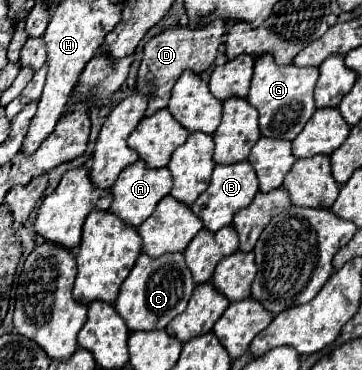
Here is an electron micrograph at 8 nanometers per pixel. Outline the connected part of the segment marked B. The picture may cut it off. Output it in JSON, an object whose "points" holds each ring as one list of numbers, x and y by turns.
{"points":[[241,161,237,165,217,165,213,169,213,175,211,175,211,183,209,187,197,197,197,201,191,205,191,211,203,221,205,229,209,229,211,233,231,225,233,221,233,215,247,207,255,193,259,191,259,185,257,185,257,177,255,177,255,171,251,169,251,165,247,161]]}

